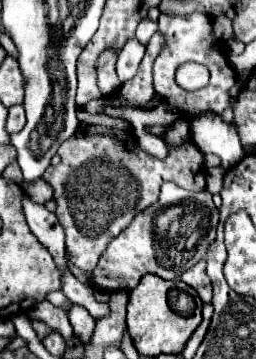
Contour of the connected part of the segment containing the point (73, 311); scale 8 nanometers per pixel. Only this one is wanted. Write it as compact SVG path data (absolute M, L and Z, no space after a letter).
M72 304L70 308L66 308L66 314L68 314L68 320L74 328L74 334L80 338L80 340L90 340L90 334L94 332L94 324L96 320L90 316L90 312L86 312L84 306L78 306L78 304Z

